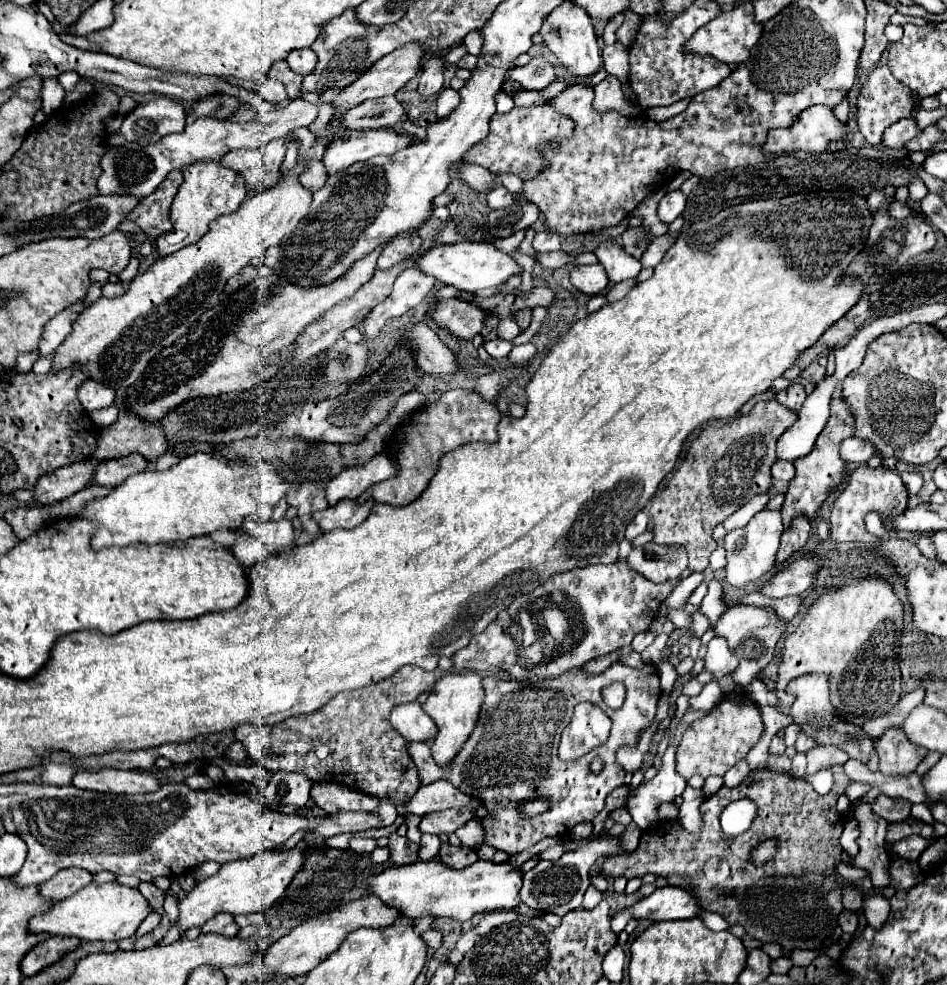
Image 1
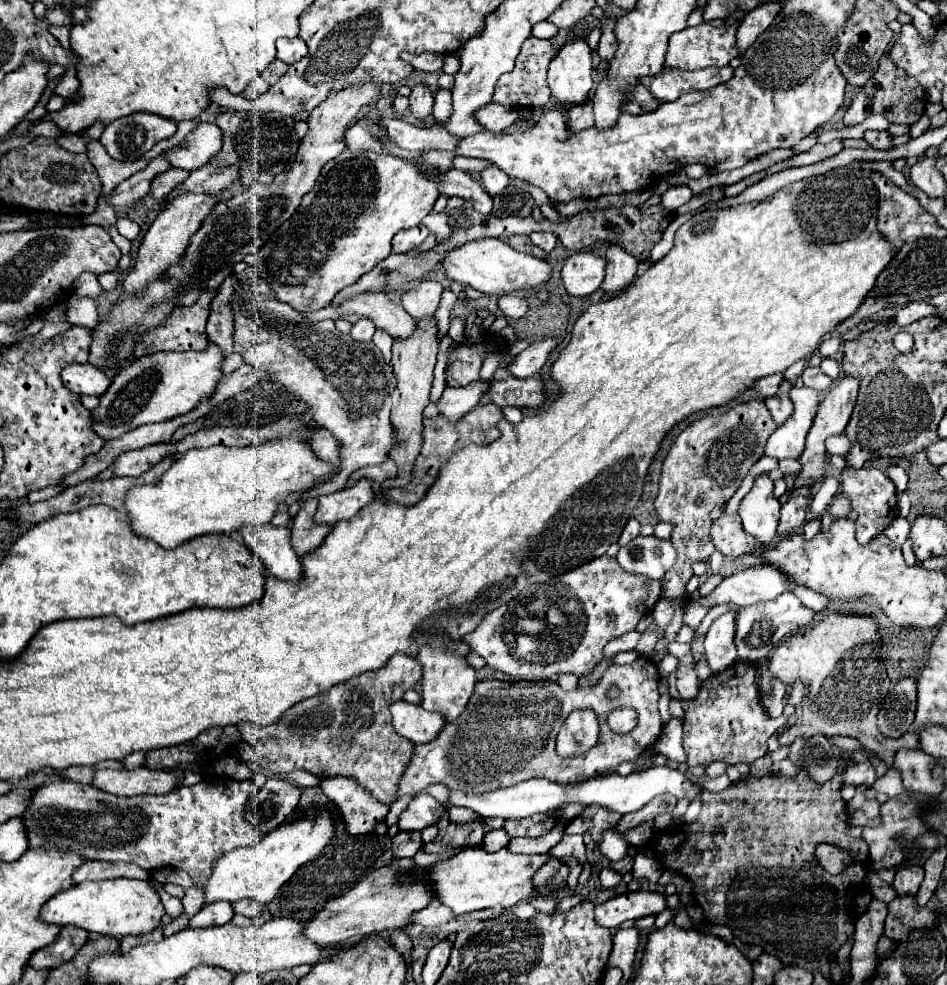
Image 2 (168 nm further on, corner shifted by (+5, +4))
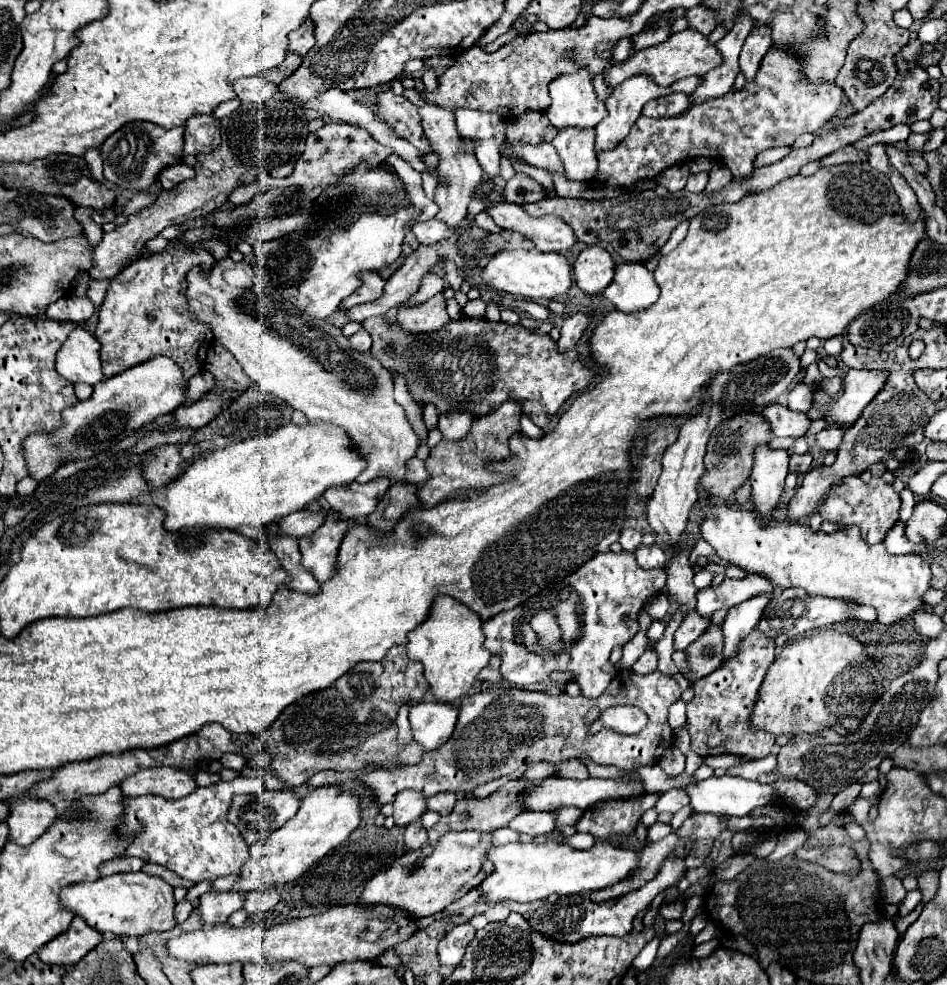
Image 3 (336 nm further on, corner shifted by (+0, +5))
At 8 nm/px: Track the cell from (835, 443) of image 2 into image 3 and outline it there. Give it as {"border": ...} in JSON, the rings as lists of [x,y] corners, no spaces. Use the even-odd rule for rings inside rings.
{"border":[[[832,426],[832,428],[826,428],[822,432],[816,434],[816,444],[822,448],[822,450],[838,450],[840,444],[842,444],[842,438],[844,438],[844,430],[838,428],[838,426]]]}

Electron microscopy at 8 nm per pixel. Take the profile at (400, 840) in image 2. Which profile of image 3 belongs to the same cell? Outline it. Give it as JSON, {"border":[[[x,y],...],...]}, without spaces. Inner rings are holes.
{"border":[[[414,822],[414,824],[406,826],[404,842],[406,842],[406,848],[408,848],[408,850],[418,850],[418,848],[422,848],[422,846],[428,842],[428,834],[426,834],[424,826],[422,826],[420,822]]]}

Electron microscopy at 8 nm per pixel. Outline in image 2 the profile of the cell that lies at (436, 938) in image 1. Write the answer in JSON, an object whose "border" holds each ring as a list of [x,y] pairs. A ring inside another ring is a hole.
{"border":[[[397,929],[397,931],[389,937],[389,943],[391,943],[399,953],[403,953],[403,955],[409,955],[409,953],[411,953],[411,939],[409,939],[401,929]]]}

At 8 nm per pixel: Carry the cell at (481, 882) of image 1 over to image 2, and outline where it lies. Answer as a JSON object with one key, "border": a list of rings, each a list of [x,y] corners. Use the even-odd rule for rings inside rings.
{"border":[[[463,849],[455,857],[447,861],[439,861],[437,865],[429,867],[429,881],[437,893],[437,901],[451,907],[455,915],[471,913],[477,909],[497,907],[509,909],[519,901],[531,899],[537,895],[533,885],[533,875],[549,861],[551,857],[545,855],[517,855],[509,849],[501,849],[489,853],[485,849]]]}

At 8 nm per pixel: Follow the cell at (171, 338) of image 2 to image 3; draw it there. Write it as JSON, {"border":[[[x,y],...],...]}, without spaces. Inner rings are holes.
{"border":[[[182,234],[170,240],[166,250],[140,258],[112,278],[104,304],[100,306],[96,338],[102,344],[102,372],[106,378],[116,376],[136,364],[142,364],[154,356],[168,356],[180,362],[186,370],[186,380],[204,370],[206,352],[214,342],[214,334],[208,324],[194,318],[186,298],[186,274],[200,266],[210,270],[216,258],[202,246],[190,246]]]}

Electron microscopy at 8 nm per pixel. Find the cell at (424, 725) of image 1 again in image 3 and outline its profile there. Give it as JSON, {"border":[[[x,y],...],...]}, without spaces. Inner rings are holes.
{"border":[[[418,702],[410,708],[410,726],[414,742],[424,750],[434,750],[450,738],[458,710],[444,702]]]}

